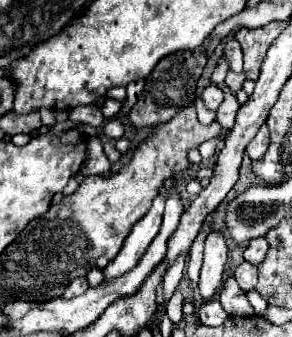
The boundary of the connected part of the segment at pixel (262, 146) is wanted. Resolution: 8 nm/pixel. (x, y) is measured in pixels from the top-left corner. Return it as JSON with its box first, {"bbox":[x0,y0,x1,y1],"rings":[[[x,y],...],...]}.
{"bbox":[247,124,269,160],"rings":[[[263,124],[255,134],[255,138],[247,144],[247,156],[251,160],[259,160],[267,152],[267,146],[269,146],[269,132],[267,132],[267,124]]]}

